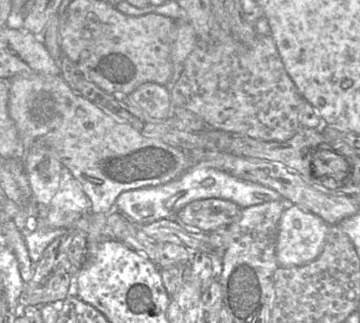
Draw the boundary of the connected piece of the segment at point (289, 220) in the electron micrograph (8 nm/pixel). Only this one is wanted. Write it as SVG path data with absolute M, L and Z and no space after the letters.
M288 204L278 224L276 259L279 266L303 266L318 258L329 227L319 216Z

